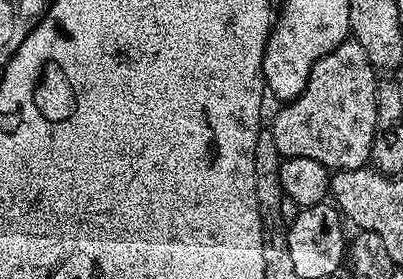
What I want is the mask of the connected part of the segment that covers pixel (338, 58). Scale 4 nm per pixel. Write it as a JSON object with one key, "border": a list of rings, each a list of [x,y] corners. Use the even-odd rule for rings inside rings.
{"border":[[[353,39],[340,43],[328,55],[324,55],[310,68],[310,78],[304,92],[293,101],[283,104],[282,110],[274,117],[272,132],[276,139],[276,147],[283,158],[303,157],[316,159],[316,163],[325,165],[331,171],[344,169],[361,169],[370,161],[372,143],[376,135],[376,119],[378,118],[378,86],[379,78],[373,63],[364,55],[364,47]]]}

